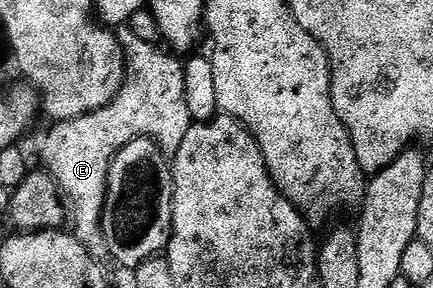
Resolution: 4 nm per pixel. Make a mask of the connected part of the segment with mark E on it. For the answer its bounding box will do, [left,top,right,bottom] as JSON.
[43,25,193,253]

